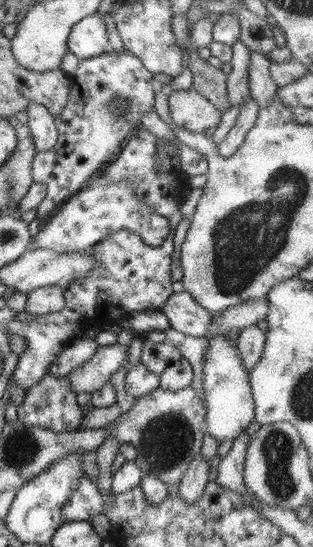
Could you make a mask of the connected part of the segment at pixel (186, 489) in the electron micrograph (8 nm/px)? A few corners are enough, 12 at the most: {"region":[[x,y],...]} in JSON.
{"region":[[201,452],[179,482],[178,496],[194,504],[210,482]]}

